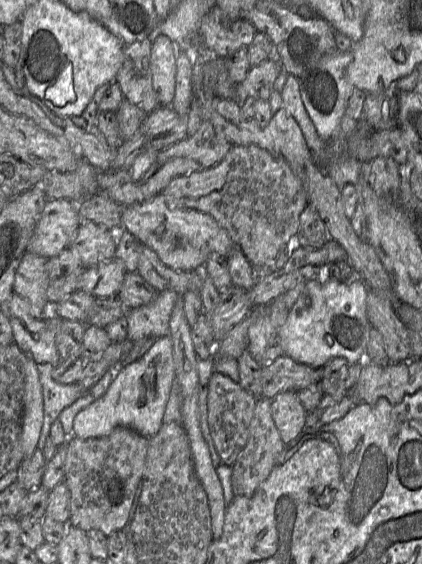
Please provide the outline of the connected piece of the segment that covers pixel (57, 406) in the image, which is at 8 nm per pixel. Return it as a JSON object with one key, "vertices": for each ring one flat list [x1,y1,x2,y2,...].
{"vertices":[[49,363,38,365,44,407,43,425,37,445,40,449,44,447,51,425,58,419,60,413,88,391,77,383,61,384,55,381,52,377,54,368,55,366]]}

